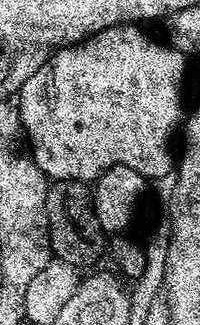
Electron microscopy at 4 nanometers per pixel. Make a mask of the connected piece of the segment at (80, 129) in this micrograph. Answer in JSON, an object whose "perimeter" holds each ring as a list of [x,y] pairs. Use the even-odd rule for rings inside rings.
{"perimeter":[[[121,25],[119,27],[108,27],[105,31],[101,31],[99,35],[91,36],[87,41],[79,44],[73,45],[67,49],[60,49],[53,54],[50,60],[50,68],[52,67],[52,96],[49,97],[48,103],[24,103],[19,104],[18,110],[20,112],[20,122],[24,125],[24,133],[26,136],[26,142],[30,145],[34,145],[34,150],[36,150],[36,159],[38,165],[42,169],[42,173],[47,175],[49,180],[52,181],[64,181],[60,179],[89,179],[89,181],[95,180],[99,176],[100,172],[104,171],[108,167],[117,167],[118,165],[126,165],[130,169],[134,169],[137,173],[144,176],[145,180],[148,181],[157,181],[162,178],[164,175],[171,175],[174,171],[174,155],[172,159],[172,134],[176,131],[176,126],[181,126],[182,115],[180,119],[180,60],[182,60],[182,55],[172,46],[169,46],[167,42],[161,41],[159,43],[156,39],[151,39],[146,32],[140,31],[139,26],[136,25]]]}

